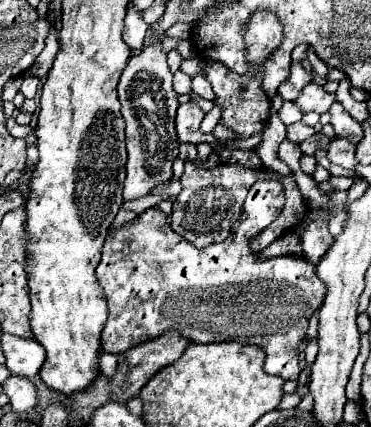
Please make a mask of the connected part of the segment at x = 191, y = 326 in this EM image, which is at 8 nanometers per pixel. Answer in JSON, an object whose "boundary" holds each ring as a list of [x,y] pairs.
{"boundary":[[[278,179],[256,181],[248,191],[238,227],[232,229],[224,243],[212,243],[204,249],[196,249],[192,243],[186,243],[178,233],[174,233],[168,217],[158,209],[148,209],[124,227],[110,229],[102,249],[102,261],[96,267],[98,283],[104,287],[108,299],[108,321],[100,335],[100,347],[108,353],[124,353],[130,347],[152,341],[166,331],[176,331],[194,343],[238,341],[242,345],[258,345],[264,349],[266,360],[263,368],[266,373],[278,375],[284,381],[298,381],[298,345],[306,335],[310,317],[324,301],[326,285],[318,279],[316,265],[306,257],[280,255],[272,259],[258,259],[258,253],[250,249],[250,239],[260,235],[280,215],[282,207],[282,183]]]}

